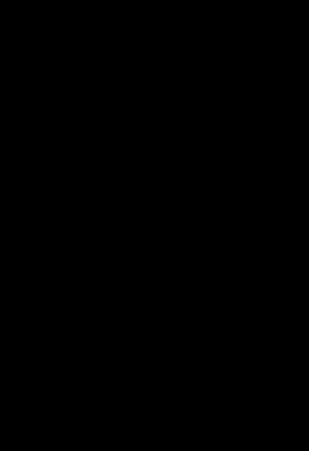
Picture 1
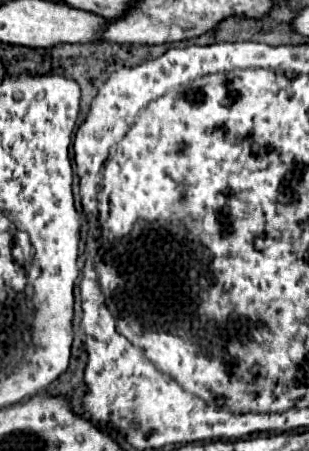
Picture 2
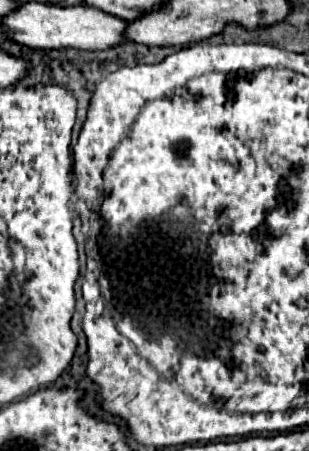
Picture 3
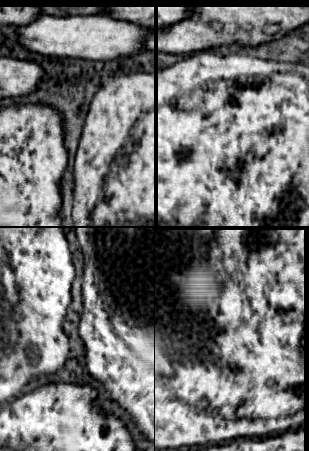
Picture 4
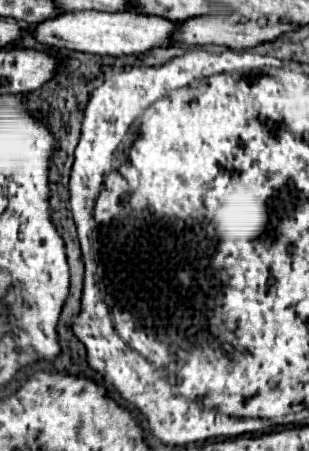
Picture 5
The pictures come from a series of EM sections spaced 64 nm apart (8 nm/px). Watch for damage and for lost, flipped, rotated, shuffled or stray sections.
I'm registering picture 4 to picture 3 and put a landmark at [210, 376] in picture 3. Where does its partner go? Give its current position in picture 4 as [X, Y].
[204, 380]

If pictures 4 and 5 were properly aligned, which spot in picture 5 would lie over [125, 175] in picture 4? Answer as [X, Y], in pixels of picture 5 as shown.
[126, 168]

